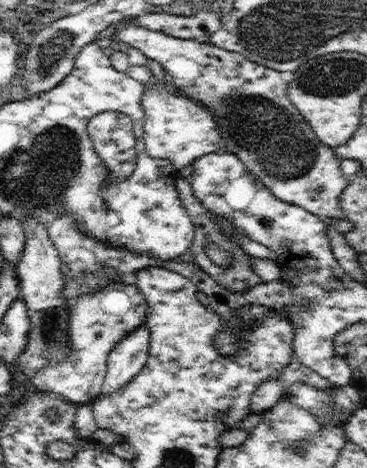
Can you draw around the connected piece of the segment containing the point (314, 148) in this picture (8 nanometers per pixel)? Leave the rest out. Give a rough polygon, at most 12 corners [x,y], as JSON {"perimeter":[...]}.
{"perimeter":[[135,24],[274,197],[344,218],[350,180],[279,71]]}

